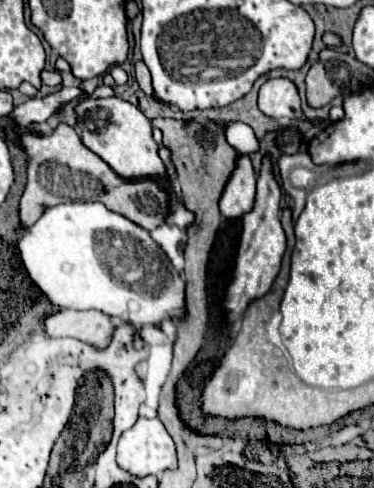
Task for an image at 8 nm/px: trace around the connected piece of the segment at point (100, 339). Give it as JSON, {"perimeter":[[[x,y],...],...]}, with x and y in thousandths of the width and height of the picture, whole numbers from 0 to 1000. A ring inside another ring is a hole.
{"perimeter":[[[163,635],[120,656],[131,689],[190,689],[222,697],[259,717],[281,717],[297,705],[307,664],[265,635]]]}

